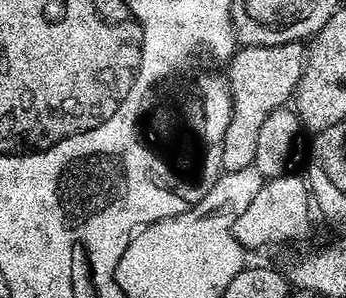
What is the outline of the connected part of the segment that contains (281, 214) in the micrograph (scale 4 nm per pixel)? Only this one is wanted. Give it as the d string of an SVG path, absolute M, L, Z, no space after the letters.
M301 174L277 175L262 184L260 193L248 204L248 209L236 217L234 236L243 249L262 247L265 243L286 243L289 239L302 239L310 231L312 200L309 186Z

